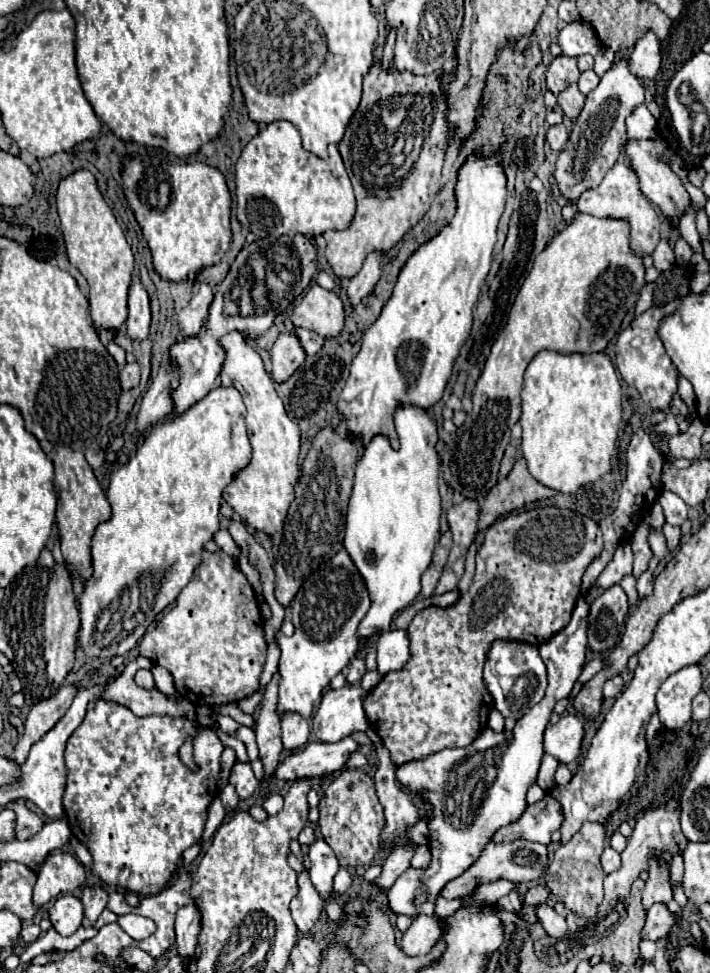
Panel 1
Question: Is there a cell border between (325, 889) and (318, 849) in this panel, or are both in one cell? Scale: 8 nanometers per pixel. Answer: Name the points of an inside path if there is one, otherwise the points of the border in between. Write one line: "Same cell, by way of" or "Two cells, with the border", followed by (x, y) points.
Same cell, by way of (318, 858)

